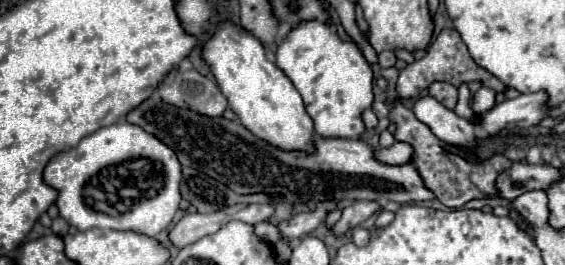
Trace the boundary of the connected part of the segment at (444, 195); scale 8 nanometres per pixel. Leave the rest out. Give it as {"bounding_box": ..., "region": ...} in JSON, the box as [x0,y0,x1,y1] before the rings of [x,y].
{"bounding_box":[391,101,509,209],"region":[[[399,101],[391,103],[391,121],[397,125],[395,139],[407,141],[413,145],[414,154],[411,161],[421,179],[425,179],[425,187],[429,187],[429,191],[433,191],[435,199],[439,199],[445,207],[461,209],[465,203],[469,203],[473,199],[499,197],[497,187],[493,187],[493,183],[497,183],[497,171],[505,171],[505,167],[509,167],[509,159],[505,155],[493,155],[491,159],[476,163],[465,161],[463,157],[459,157],[455,153],[443,151],[443,147],[441,147],[439,139],[433,135],[433,131],[429,131],[429,127],[425,127],[425,123],[421,123],[413,115],[413,111],[407,109],[405,105],[401,105]]]}

